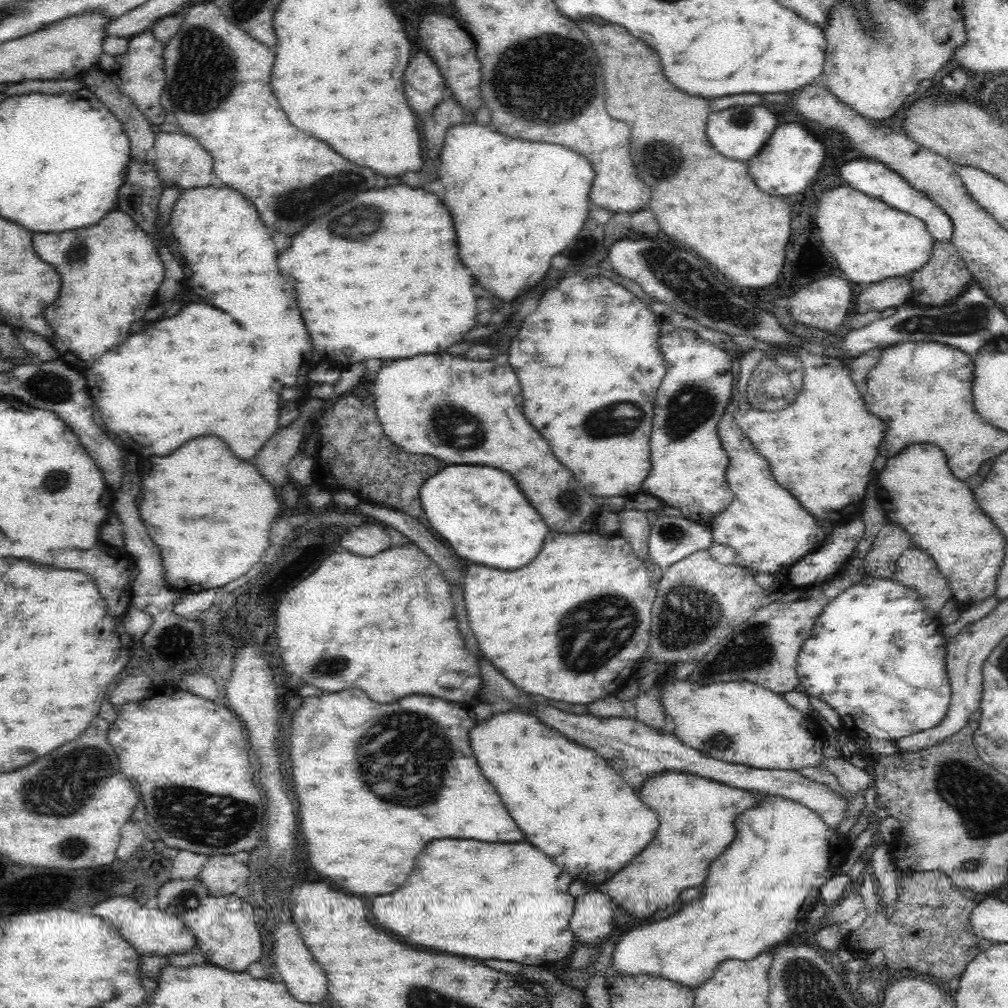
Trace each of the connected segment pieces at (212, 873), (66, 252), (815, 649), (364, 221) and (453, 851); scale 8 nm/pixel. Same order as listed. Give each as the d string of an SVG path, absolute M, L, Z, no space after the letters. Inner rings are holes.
M230 854L211 855L198 874L211 897L242 893L250 876L248 867L234 861Z
M119 209L110 211L106 218L98 220L94 226L76 228L74 234L54 234L58 236L56 240L52 240L52 234L34 234L34 250L38 256L42 256L44 262L50 262L58 274L62 274L62 294L54 306L46 308L46 320L54 330L54 348L62 356L62 361L72 364L72 368L78 372L88 370L106 350L122 344L130 336L130 324L134 320L142 320L142 316L152 308L156 290L164 280L164 264L158 258L152 236Z
M866 577L864 580L857 582L854 586L846 589L839 594L833 601L830 601L824 610L824 614L817 618L816 626L814 626L814 634L810 635L808 642L802 646L800 656L798 656L798 676L802 686L806 688L806 692L810 696L816 696L820 700L824 700L826 704L830 704L842 719L842 728L845 732L853 737L866 738L871 736L880 740L892 741L902 738L906 735L922 732L938 726L942 720L946 718L950 704L952 703L952 685L950 685L949 674L947 673L946 655L947 655L947 639L943 635L942 628L944 623L940 621L940 630L936 628L934 620L930 616L926 616L926 610L922 606L919 594L910 587L902 586L896 580L892 579L875 579Z
M386 186L384 190L358 194L338 206L338 210L316 218L316 222L294 236L292 248L280 254L278 268L298 292L298 304L314 346L314 362L326 359L343 370L364 358L396 360L426 352L444 352L462 342L476 326L478 306L472 292L474 278L460 262L452 216L434 194L418 188ZM372 212L380 224L372 234L362 232L360 228L370 230Z
M444 838L430 842L416 858L416 866L406 884L392 894L376 896L370 912L378 924L392 934L400 934L408 944L480 960L492 958L544 967L564 960L574 948L575 934L570 930L574 898L568 894L570 882L568 872L528 842L492 844Z

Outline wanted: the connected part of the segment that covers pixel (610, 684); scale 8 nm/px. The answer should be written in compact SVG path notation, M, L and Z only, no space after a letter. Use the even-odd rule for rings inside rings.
M597 530L588 533L570 532L570 534L550 532L550 536L546 536L546 542L544 542L538 558L534 562L530 562L530 566L524 566L520 570L492 570L488 566L474 564L468 568L464 580L466 580L466 584L464 584L466 612L468 612L468 620L470 620L470 628L474 632L474 638L480 644L480 650L514 686L522 688L528 694L542 694L550 700L562 700L562 702L570 702L570 704L590 704L590 702L596 702L604 696L614 695L616 690L620 690L626 680L634 676L634 668L646 656L646 646L648 646L651 636L650 628L652 626L650 624L653 621L653 602L657 596L657 589L651 573L634 554L631 544L620 534L602 535ZM586 620L606 620L608 626L598 632L586 632Z

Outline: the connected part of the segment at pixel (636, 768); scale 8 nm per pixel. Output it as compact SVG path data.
M540 704L530 710L540 722L556 728L558 732L566 734L572 742L588 746L600 757L605 758L608 766L612 766L636 792L642 788L646 778L652 778L658 772L671 771L678 773L698 774L710 780L728 784L740 789L754 791L760 795L779 796L816 813L830 829L837 830L841 823L849 816L850 801L840 793L833 791L825 783L805 777L798 771L791 770L766 770L752 768L739 764L726 764L716 758L708 758L698 750L684 744L675 734L662 732L650 727L636 719L622 717L594 717L591 715L564 714L548 704Z

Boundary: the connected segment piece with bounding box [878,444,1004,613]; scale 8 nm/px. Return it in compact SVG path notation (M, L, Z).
M916 444L910 446L908 450L902 450L902 454L896 454L894 458L888 460L878 480L880 494L886 494L884 502L888 506L896 506L884 508L888 520L900 524L910 534L912 544L924 548L934 558L945 580L950 584L951 596L957 604L958 613L967 610L976 602L982 602L995 595L994 584L1004 560L1004 536L976 504L970 488L950 472L940 448L932 444Z

